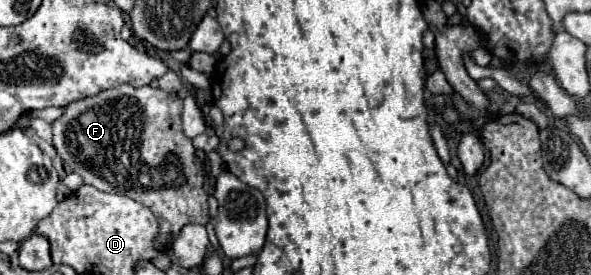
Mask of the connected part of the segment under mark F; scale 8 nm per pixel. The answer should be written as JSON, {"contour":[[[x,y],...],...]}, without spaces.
{"contour":[[[118,85],[100,91],[94,97],[74,101],[64,109],[64,115],[52,123],[52,145],[64,163],[84,179],[84,183],[106,193],[132,197],[134,201],[152,209],[160,225],[160,243],[164,243],[170,233],[178,235],[186,223],[206,225],[210,219],[208,195],[202,187],[204,169],[196,157],[192,141],[182,131],[182,99],[176,93],[168,95],[148,85]]]}

